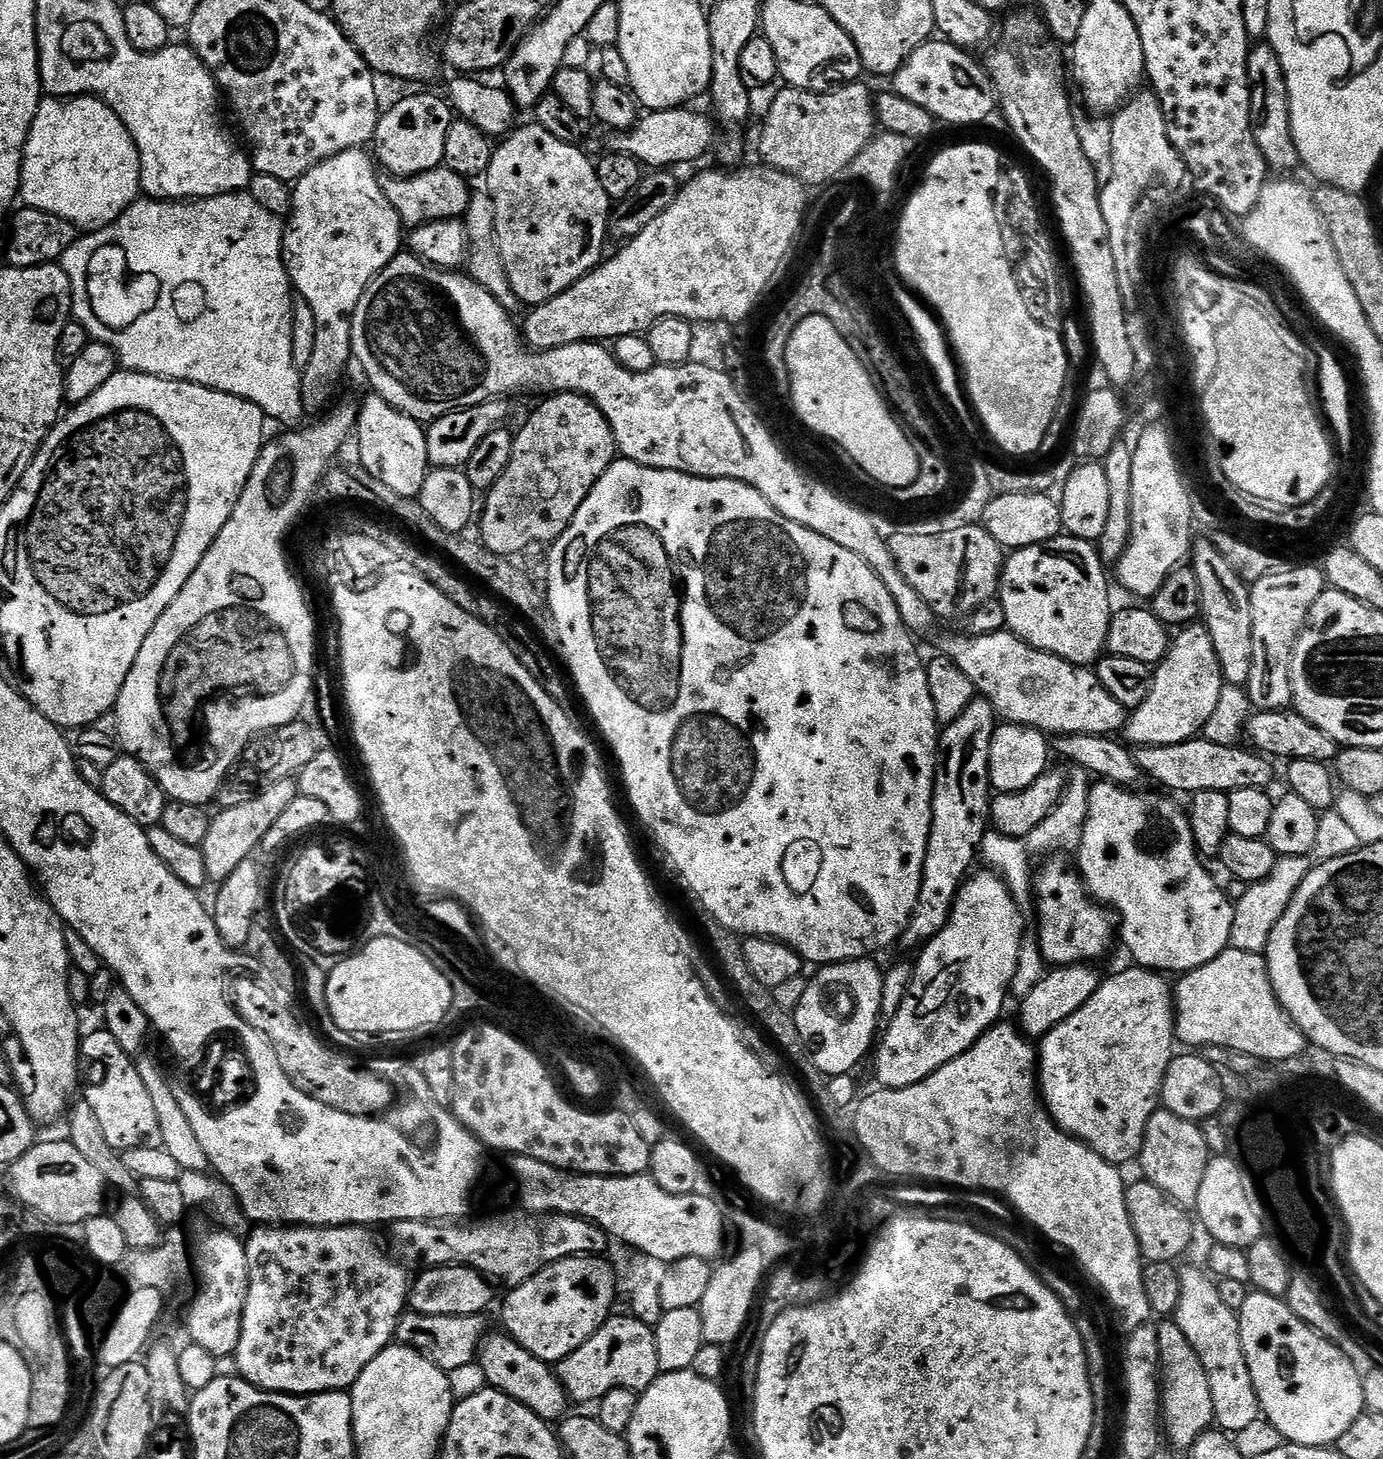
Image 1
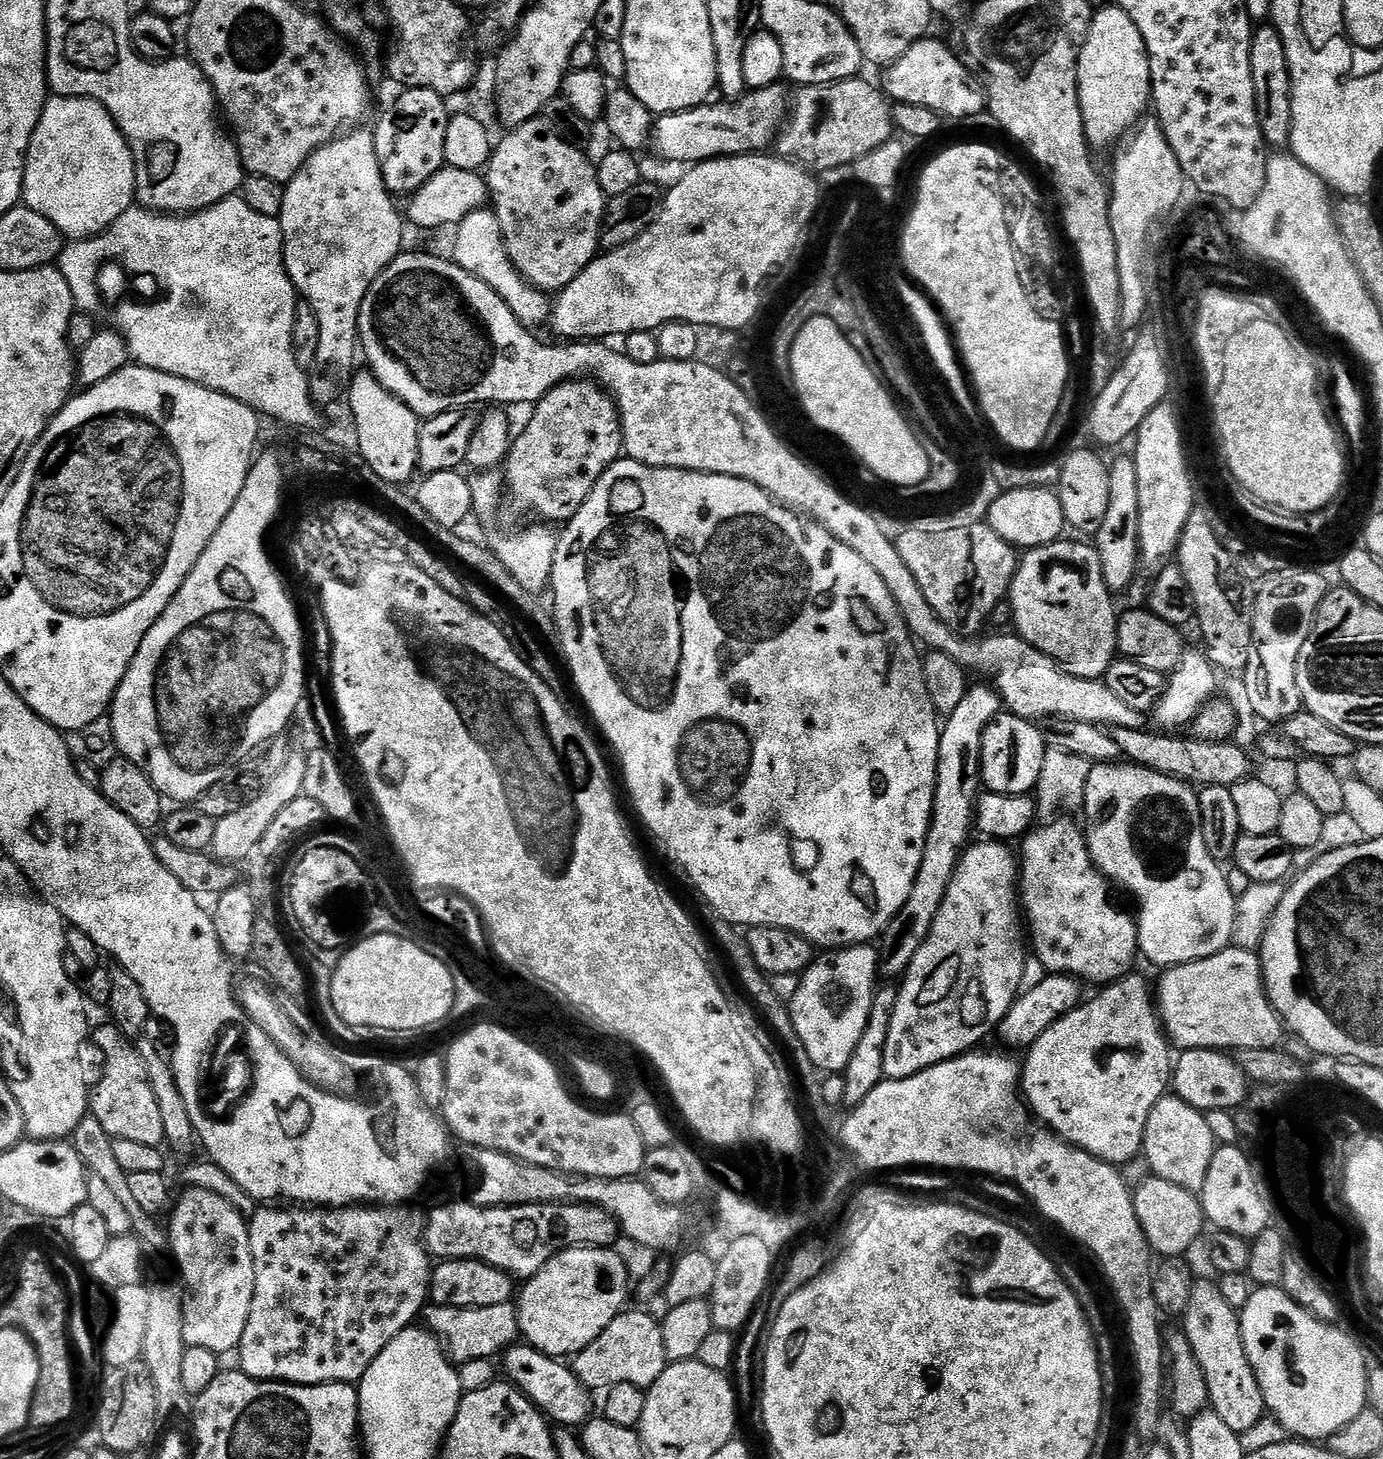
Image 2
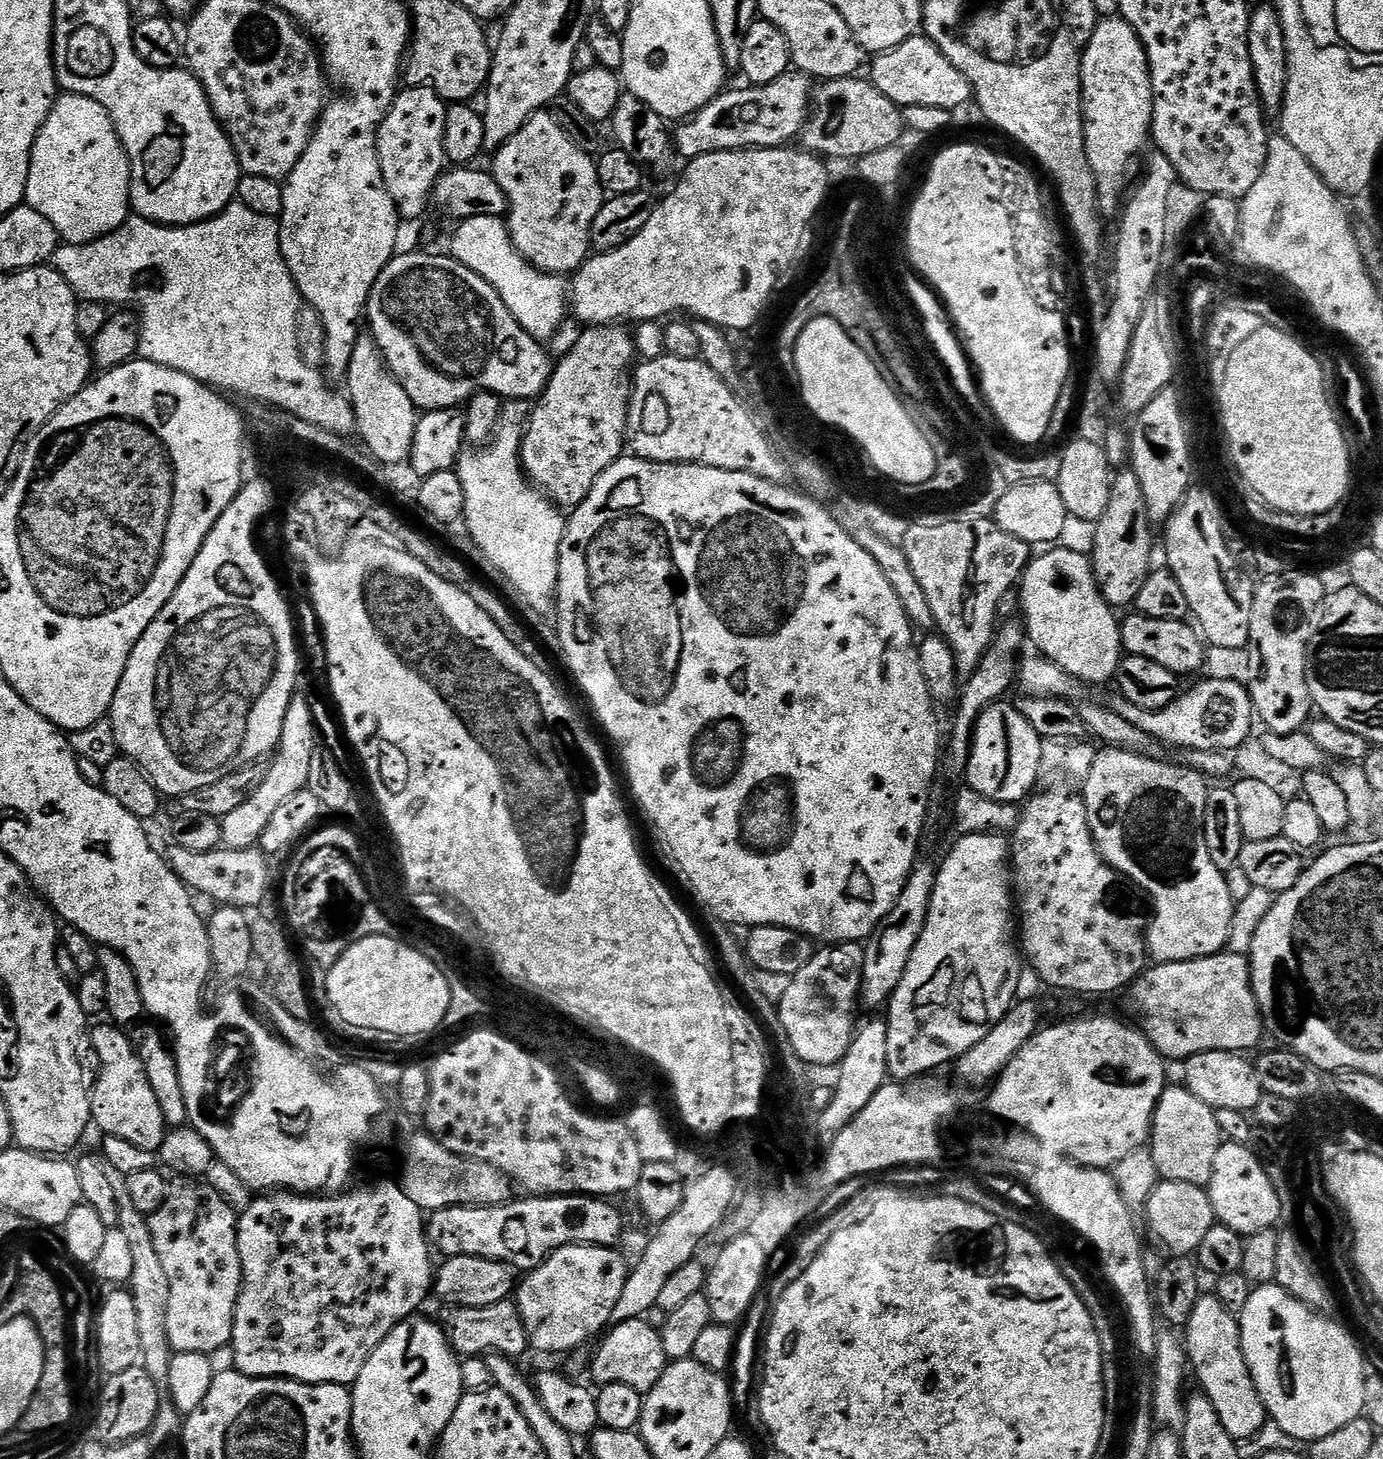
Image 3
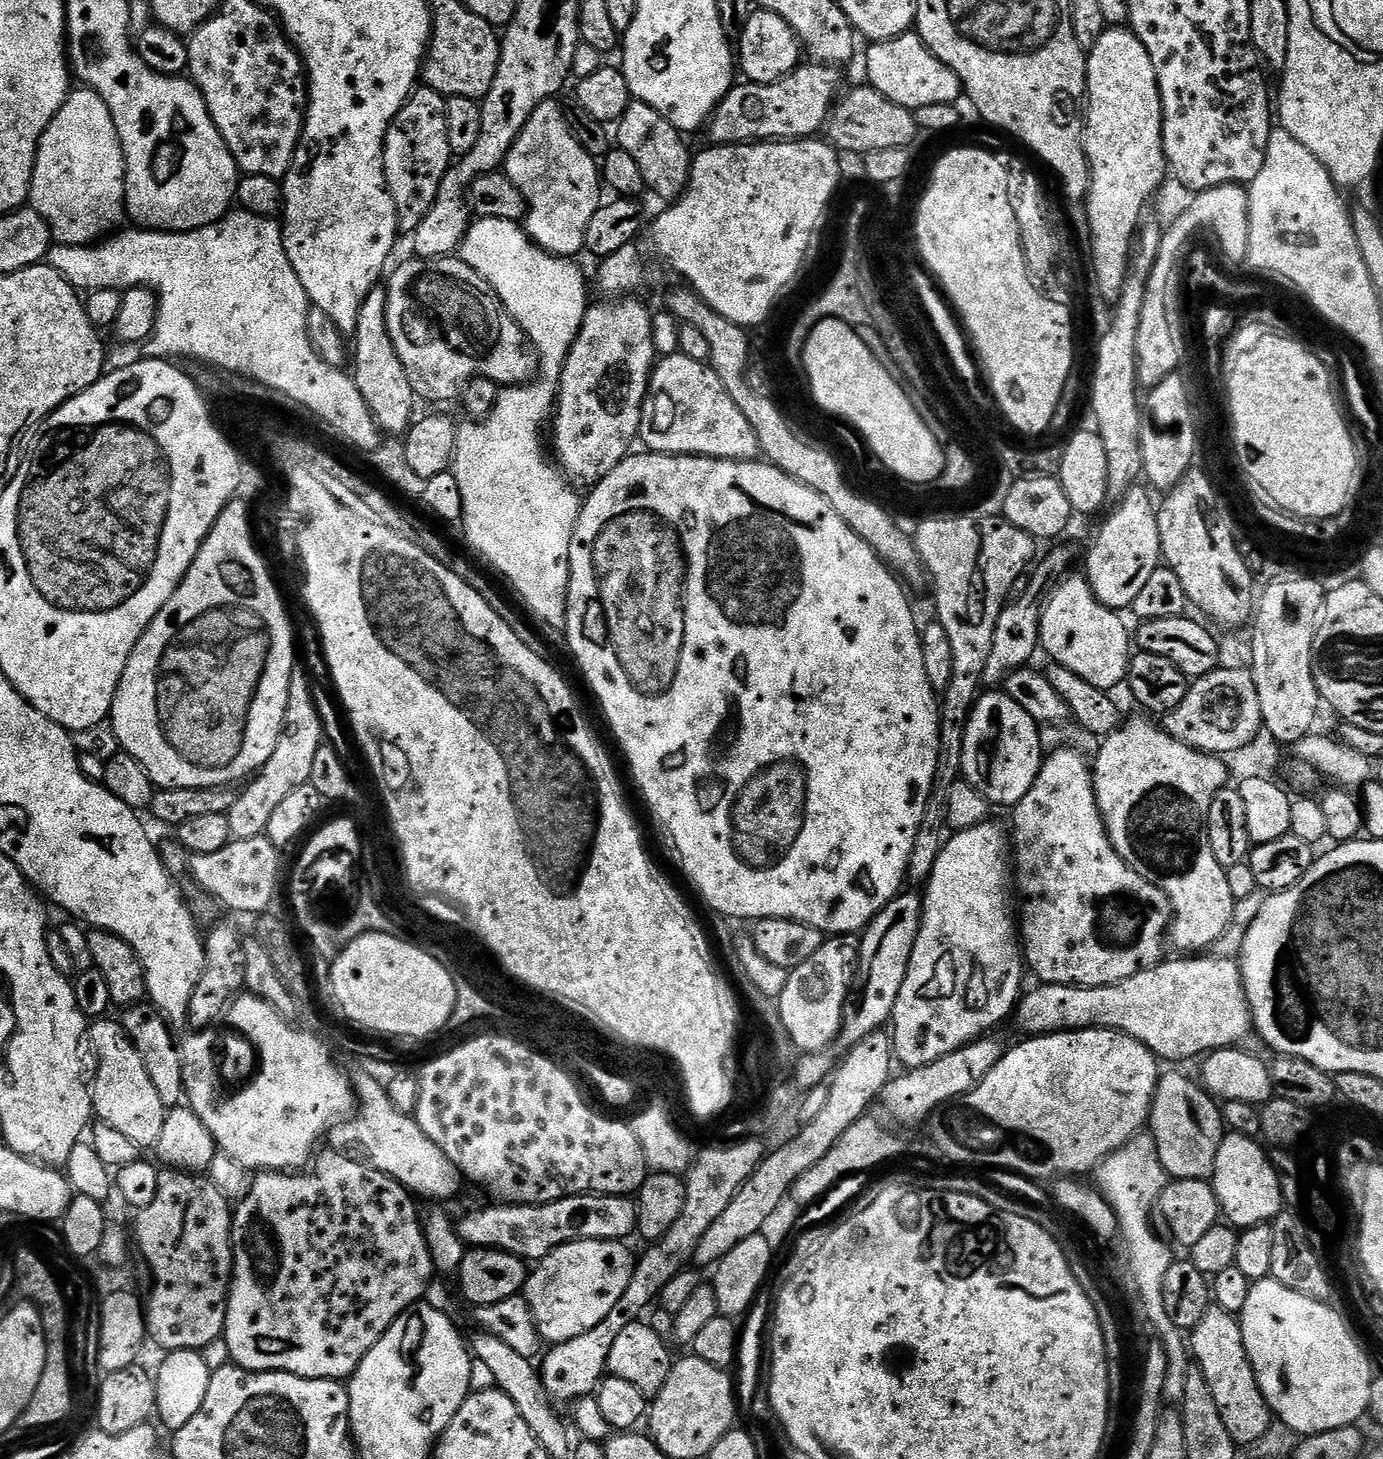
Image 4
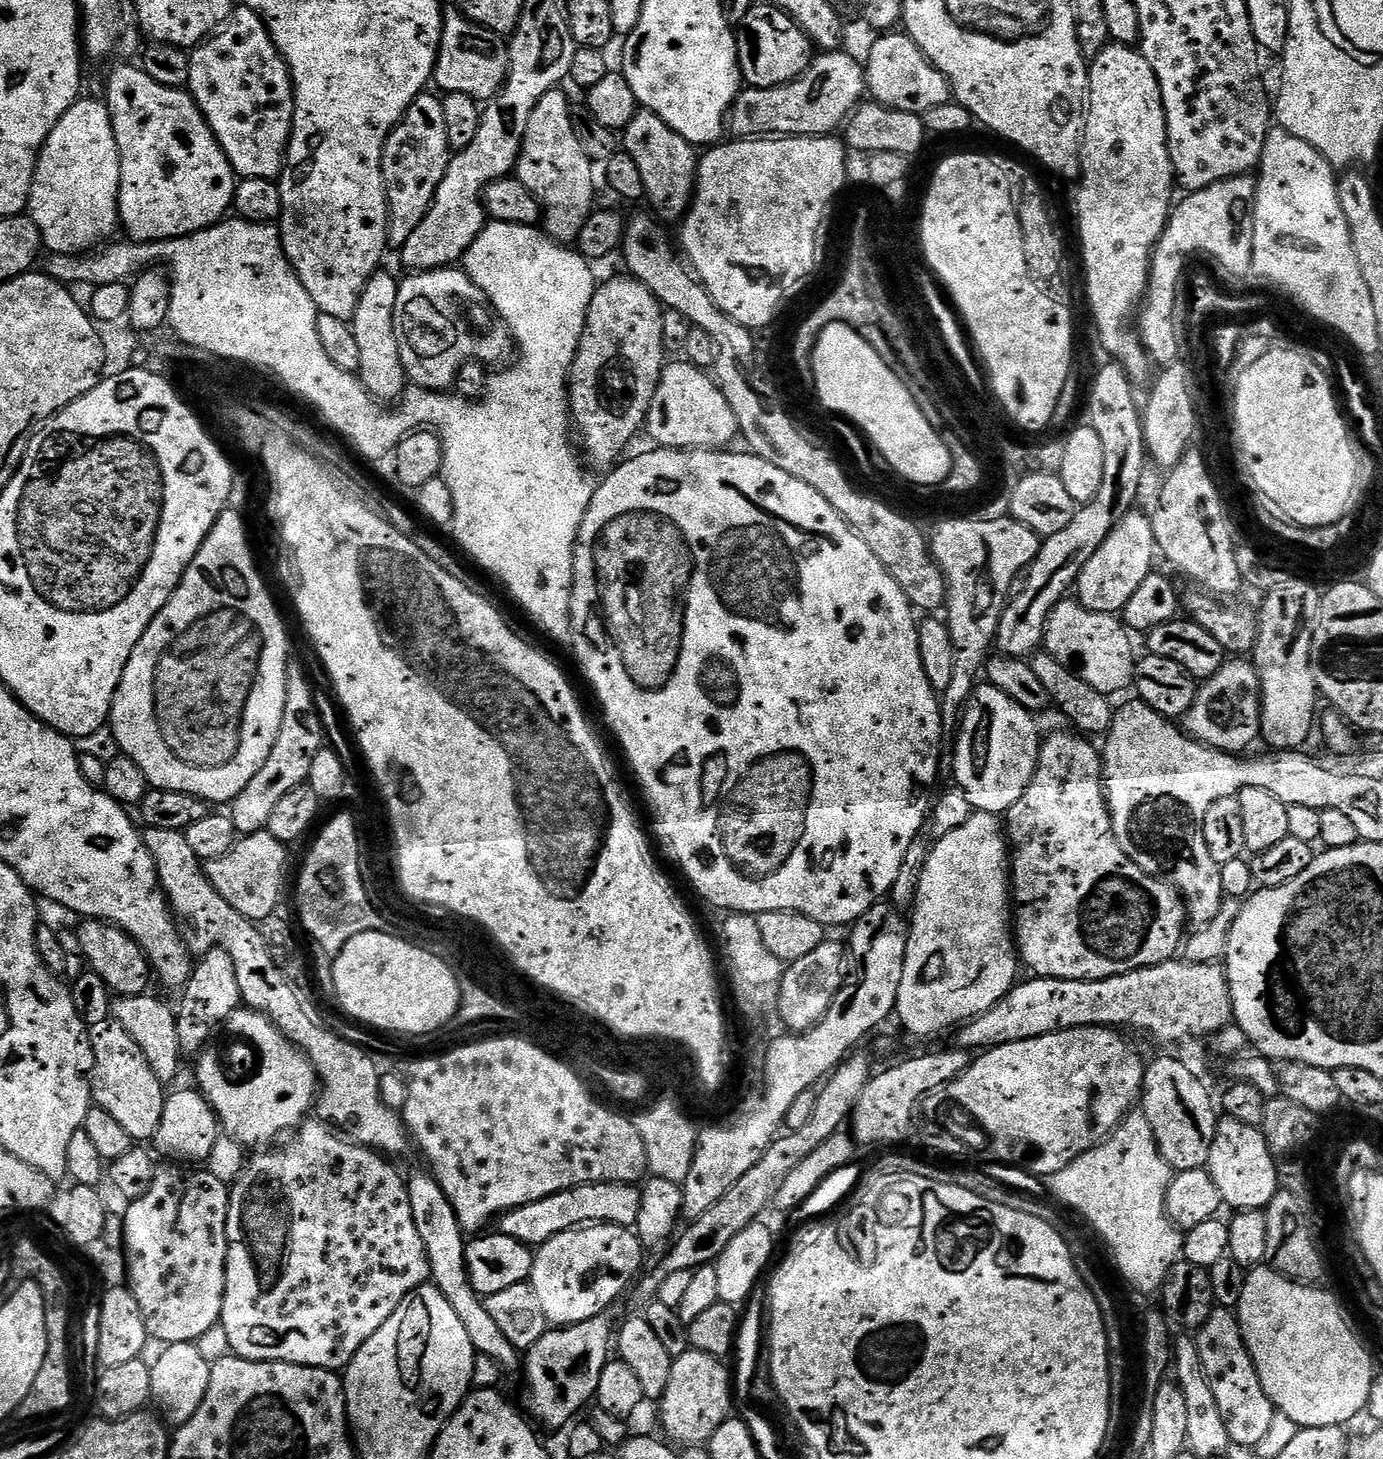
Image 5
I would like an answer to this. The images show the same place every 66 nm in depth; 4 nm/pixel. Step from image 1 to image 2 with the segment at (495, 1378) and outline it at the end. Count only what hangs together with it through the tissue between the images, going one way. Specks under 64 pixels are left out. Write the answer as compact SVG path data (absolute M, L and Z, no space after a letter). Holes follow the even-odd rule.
M520 1342L503 1353L504 1368L502 1364L502 1372L506 1375L507 1383L514 1388L519 1388L524 1393L524 1397L539 1408L541 1413L553 1425L569 1430L579 1429L588 1423L592 1412L592 1400L589 1389L577 1379L575 1371L571 1367L568 1368L567 1363L561 1362L559 1359L542 1354L536 1348L528 1347L527 1343Z

